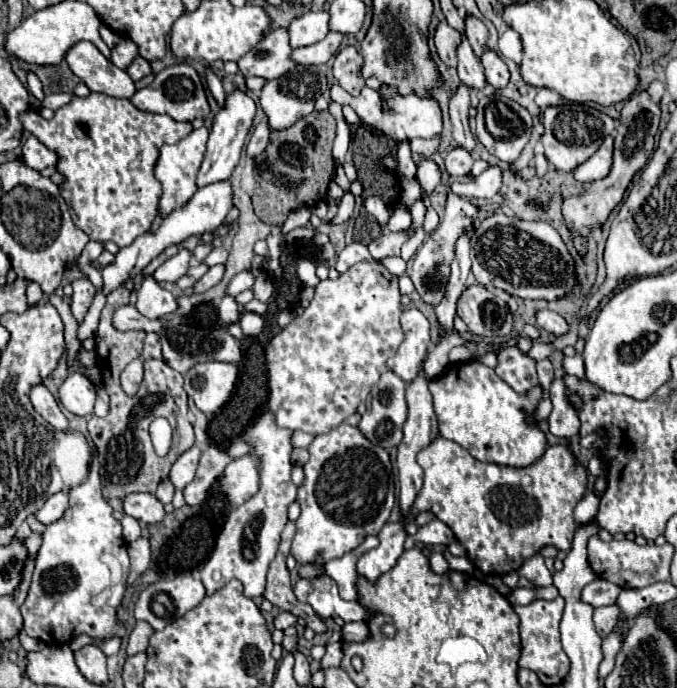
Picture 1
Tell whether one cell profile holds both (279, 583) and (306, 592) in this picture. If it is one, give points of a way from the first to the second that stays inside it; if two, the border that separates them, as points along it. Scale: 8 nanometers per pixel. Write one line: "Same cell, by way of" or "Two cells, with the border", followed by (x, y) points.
Two cells, with the border (293, 582), (293, 590), (297, 600), (310, 604), (317, 613), (317, 616), (324, 619)

